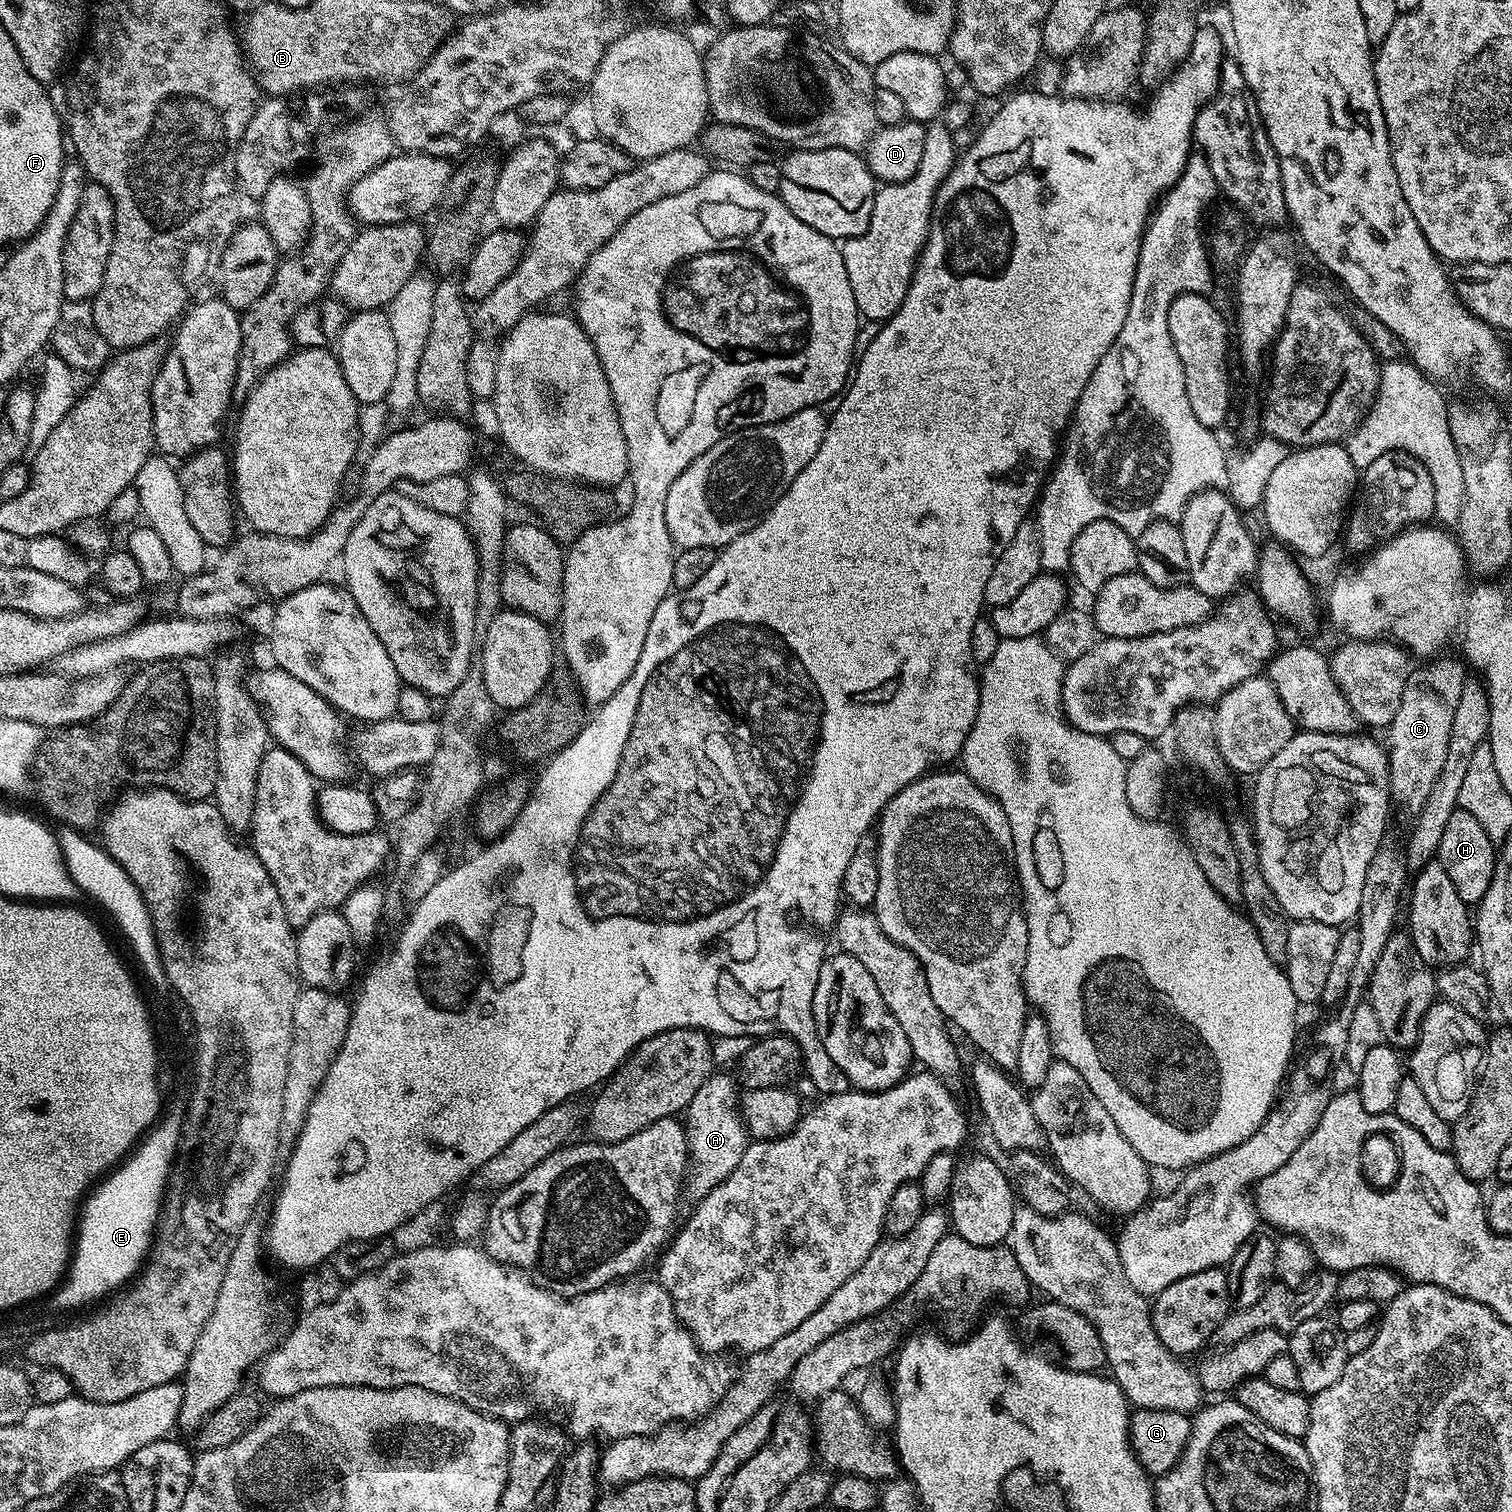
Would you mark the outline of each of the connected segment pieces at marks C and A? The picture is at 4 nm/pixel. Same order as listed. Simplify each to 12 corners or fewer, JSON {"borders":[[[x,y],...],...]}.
{"borders":[[[1461,661],[1409,671],[1386,729],[1390,800],[1414,818],[1438,782]],[[713,1074],[686,1109],[688,1171],[698,1202],[750,1143],[738,1084]]]}

